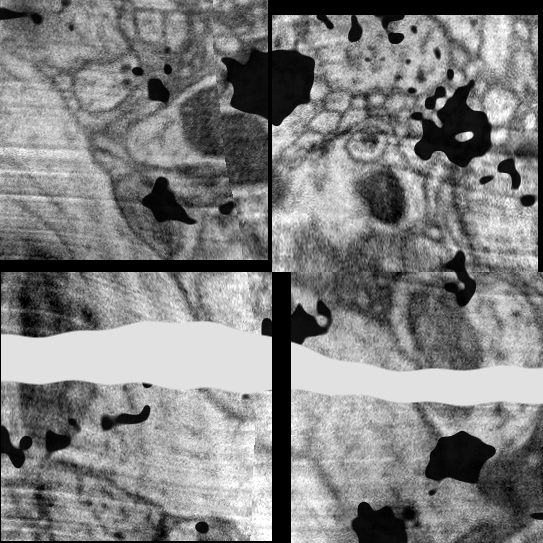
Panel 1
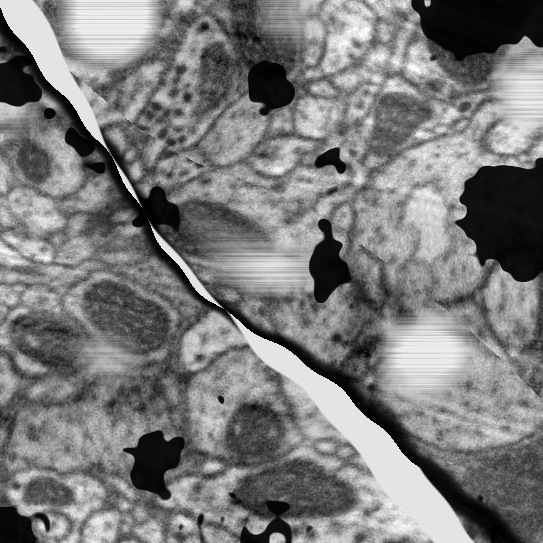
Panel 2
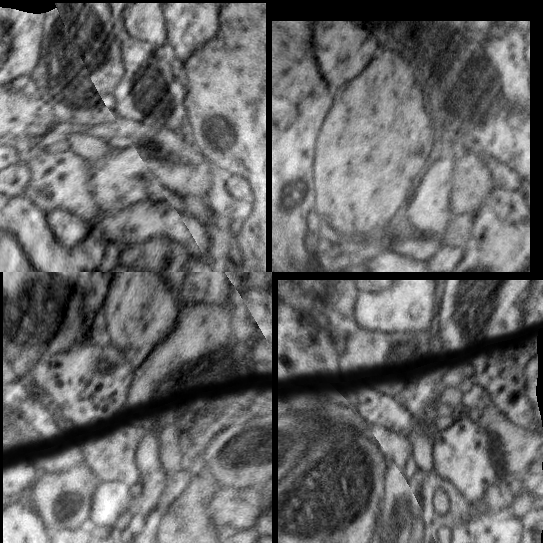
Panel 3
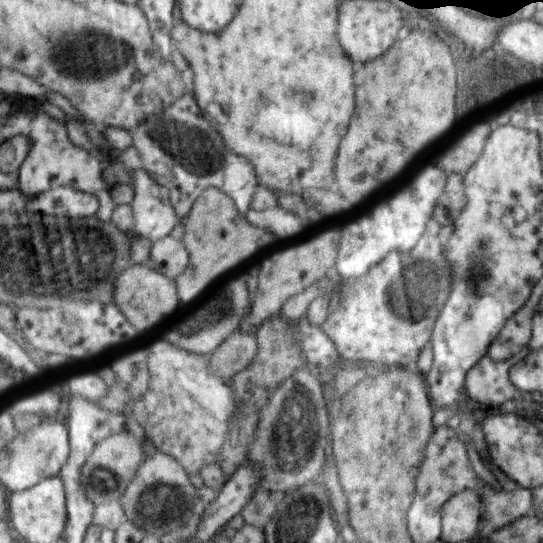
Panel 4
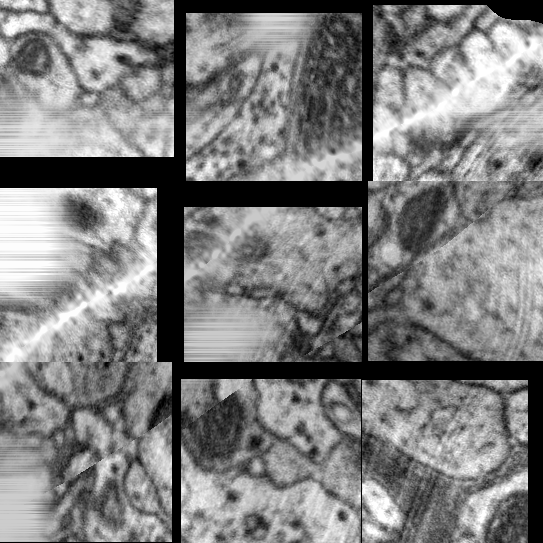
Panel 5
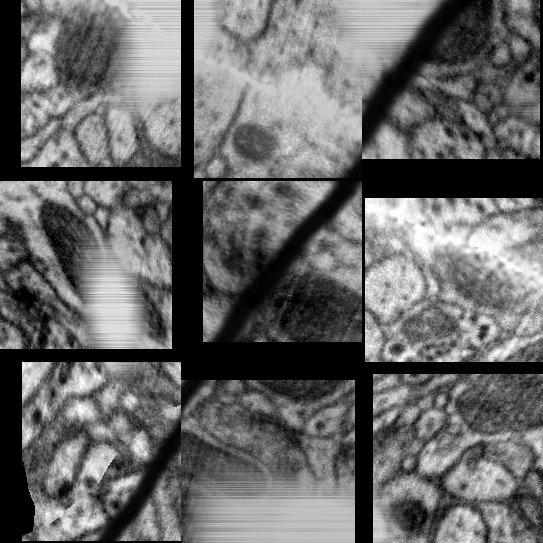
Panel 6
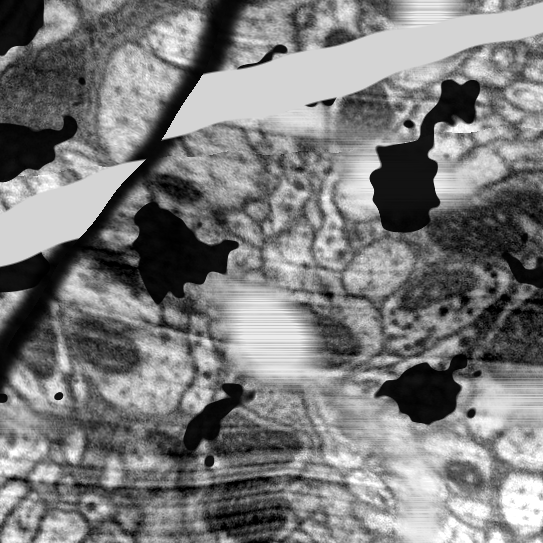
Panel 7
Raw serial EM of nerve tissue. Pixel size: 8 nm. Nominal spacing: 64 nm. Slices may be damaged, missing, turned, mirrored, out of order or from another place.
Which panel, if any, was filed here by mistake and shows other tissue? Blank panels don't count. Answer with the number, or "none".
1

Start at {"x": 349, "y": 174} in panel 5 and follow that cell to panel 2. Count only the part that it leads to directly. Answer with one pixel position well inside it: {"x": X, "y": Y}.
{"x": 278, "y": 157}

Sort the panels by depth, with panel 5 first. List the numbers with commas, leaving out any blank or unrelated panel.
5, 4, 2, 7, 6, 3

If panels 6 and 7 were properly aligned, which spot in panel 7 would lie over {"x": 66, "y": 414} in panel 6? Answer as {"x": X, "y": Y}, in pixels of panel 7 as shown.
{"x": 10, "y": 493}

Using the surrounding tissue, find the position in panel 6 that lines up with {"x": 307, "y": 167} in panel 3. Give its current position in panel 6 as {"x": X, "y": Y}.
{"x": 242, "y": 117}

